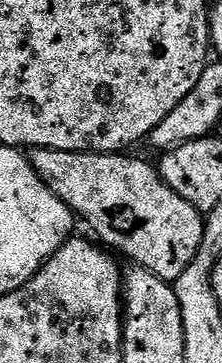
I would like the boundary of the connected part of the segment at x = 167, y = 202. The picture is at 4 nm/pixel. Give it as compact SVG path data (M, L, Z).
M29 149L27 156L31 167L39 175L39 179L43 179L45 186L49 188L55 195L59 195L59 199L63 199L63 203L67 208L73 210L78 218L81 217L106 241L106 246L114 245L119 252L125 257L133 260L134 266L151 271L159 279L170 283L176 282L177 277L183 273L183 267L193 263L194 259L201 252L201 244L203 243L203 231L205 230L205 217L202 210L197 209L191 203L187 203L187 199L183 199L183 195L179 195L175 191L171 191L171 187L167 187L167 183L162 179L160 172L156 168L153 169L145 161L140 161L137 157L124 157L124 152L115 153L76 153L75 151L55 151L54 149Z

